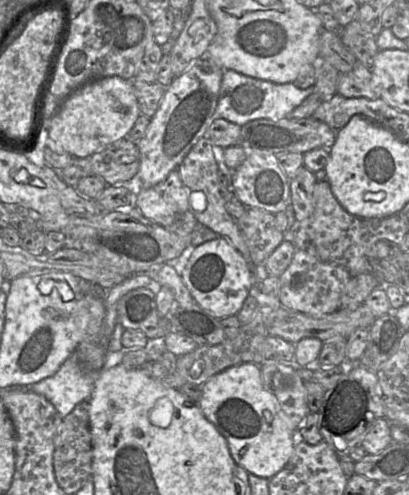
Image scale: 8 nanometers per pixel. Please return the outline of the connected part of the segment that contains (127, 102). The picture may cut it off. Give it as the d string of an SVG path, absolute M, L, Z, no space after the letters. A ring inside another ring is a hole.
M119 76L98 78L81 85L63 101L58 112L50 120L48 135L72 157L91 157L115 141L128 137L140 114L133 80Z

